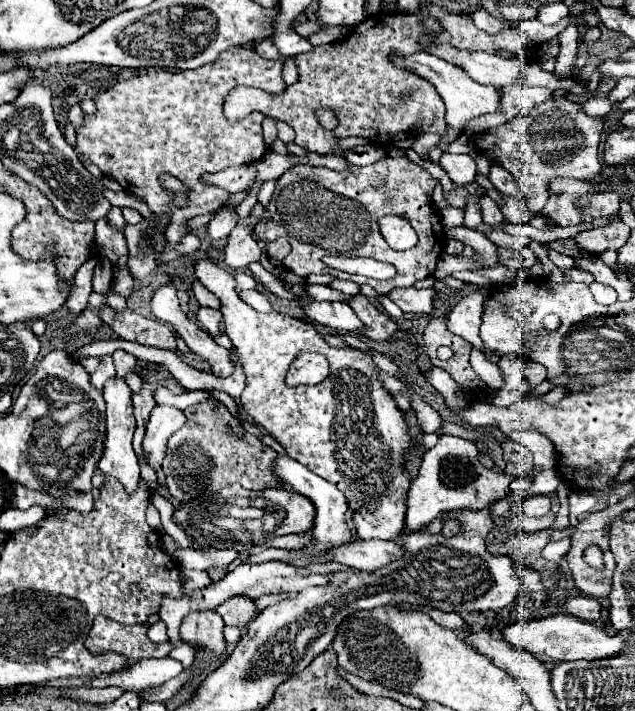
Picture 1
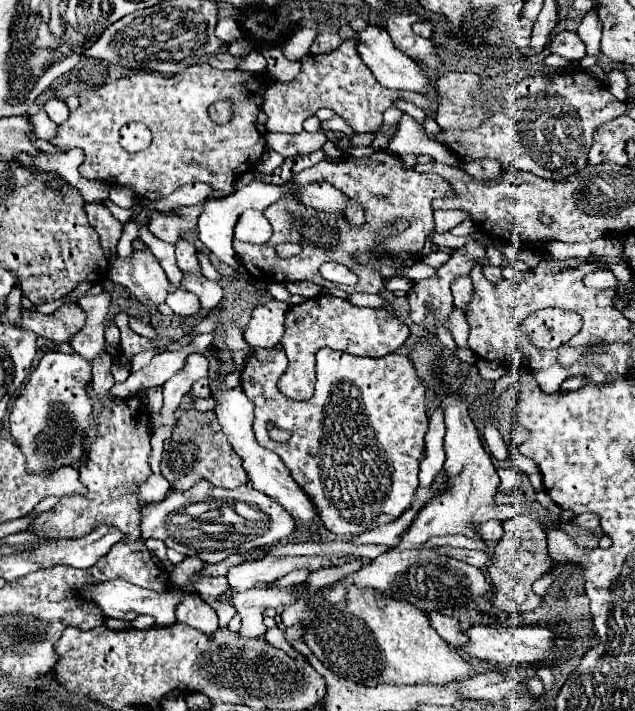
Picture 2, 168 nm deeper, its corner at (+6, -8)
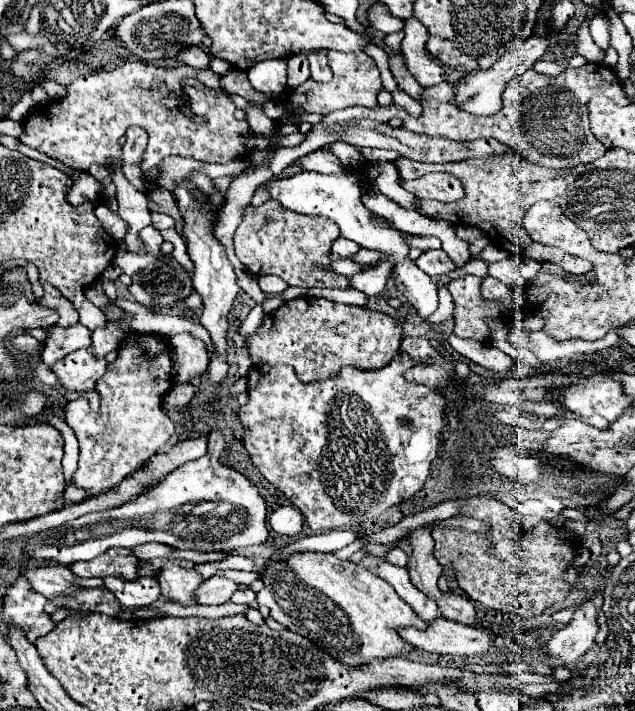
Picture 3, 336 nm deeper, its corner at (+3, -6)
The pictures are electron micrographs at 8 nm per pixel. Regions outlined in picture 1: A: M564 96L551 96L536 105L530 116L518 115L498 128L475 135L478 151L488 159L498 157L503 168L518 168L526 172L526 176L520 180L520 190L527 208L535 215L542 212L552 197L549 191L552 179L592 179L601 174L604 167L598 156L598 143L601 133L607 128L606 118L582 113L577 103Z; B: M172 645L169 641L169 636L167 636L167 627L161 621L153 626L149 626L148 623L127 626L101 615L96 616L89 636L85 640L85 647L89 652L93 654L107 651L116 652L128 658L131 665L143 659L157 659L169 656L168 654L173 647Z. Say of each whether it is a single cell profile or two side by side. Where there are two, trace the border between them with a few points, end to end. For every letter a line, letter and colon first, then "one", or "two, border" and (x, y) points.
A: one
B: two, border (149, 626), (146, 630), (146, 635), (149, 639), (155, 642), (168, 641)

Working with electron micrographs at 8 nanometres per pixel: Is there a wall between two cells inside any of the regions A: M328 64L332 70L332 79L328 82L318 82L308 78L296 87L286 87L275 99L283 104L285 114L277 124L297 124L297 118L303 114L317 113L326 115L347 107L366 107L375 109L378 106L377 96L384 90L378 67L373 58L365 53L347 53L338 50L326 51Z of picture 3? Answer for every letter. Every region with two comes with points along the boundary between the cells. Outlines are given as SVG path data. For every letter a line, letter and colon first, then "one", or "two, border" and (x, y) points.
A: one

